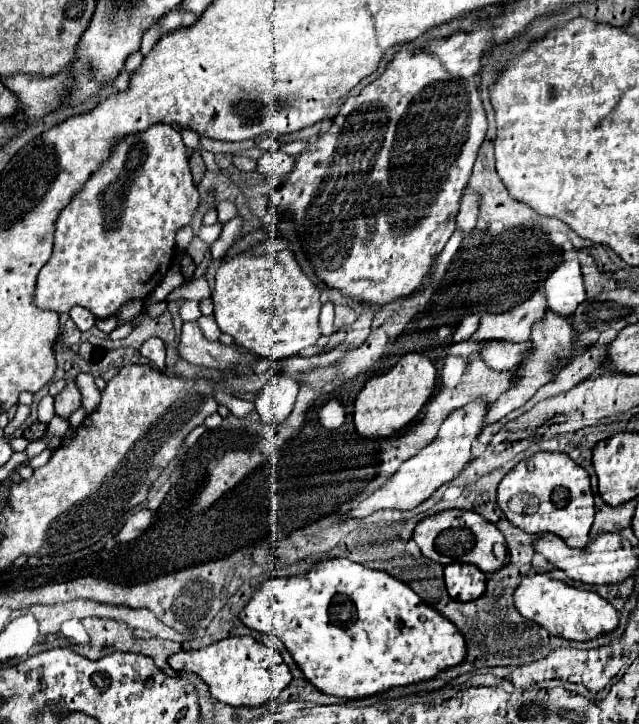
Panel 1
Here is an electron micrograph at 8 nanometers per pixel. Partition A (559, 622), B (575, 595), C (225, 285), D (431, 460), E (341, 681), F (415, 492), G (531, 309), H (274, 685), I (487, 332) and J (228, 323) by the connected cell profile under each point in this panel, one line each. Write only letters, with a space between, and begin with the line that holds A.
A B
C J
D F
E
G I
H

